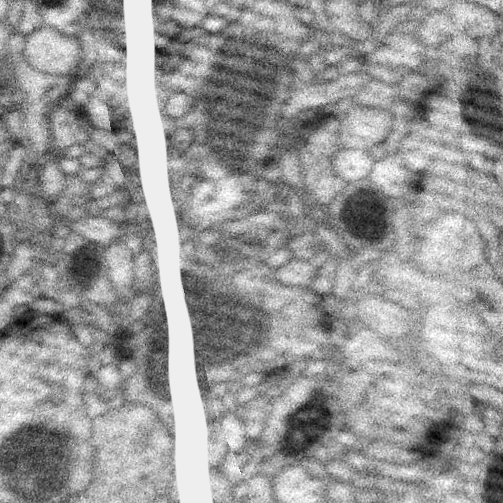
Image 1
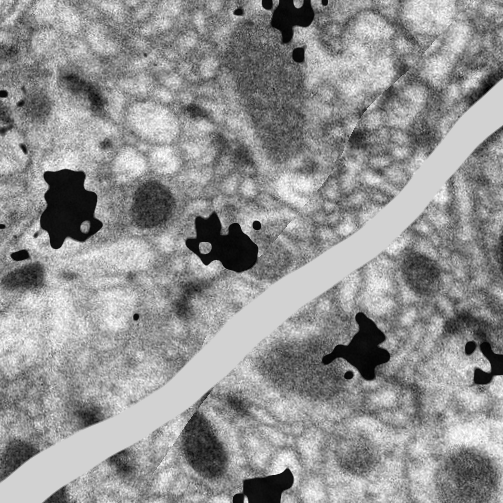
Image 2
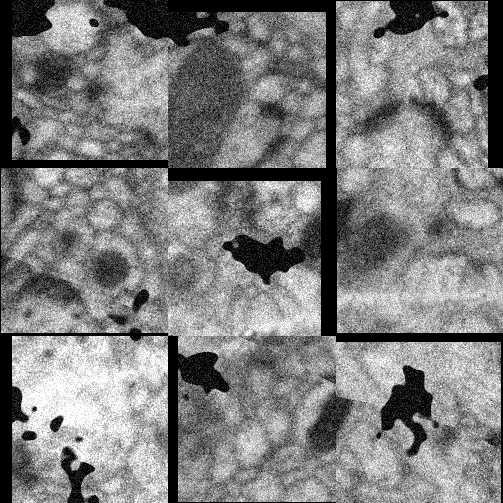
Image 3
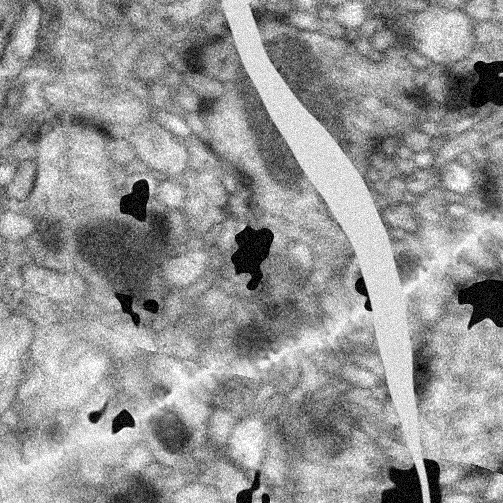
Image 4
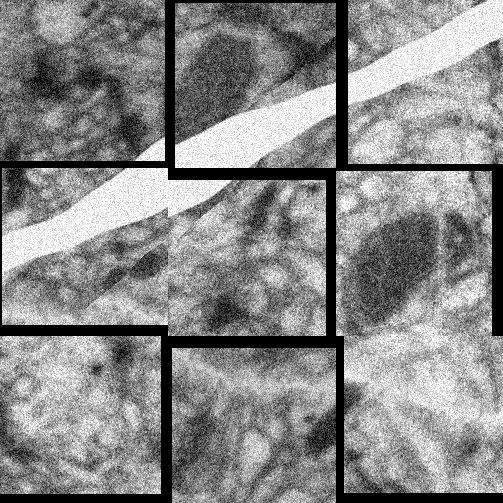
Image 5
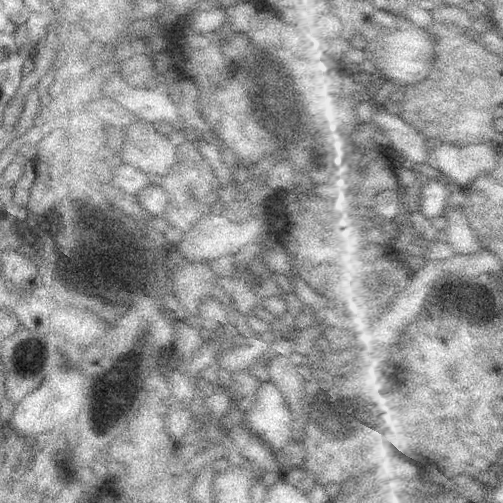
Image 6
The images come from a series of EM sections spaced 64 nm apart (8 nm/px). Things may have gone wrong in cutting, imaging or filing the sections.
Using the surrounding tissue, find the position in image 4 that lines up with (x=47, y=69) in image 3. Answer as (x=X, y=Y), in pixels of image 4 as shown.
(x=472, y=77)

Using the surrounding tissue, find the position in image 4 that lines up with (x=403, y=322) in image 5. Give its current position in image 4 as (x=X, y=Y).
(x=107, y=316)

